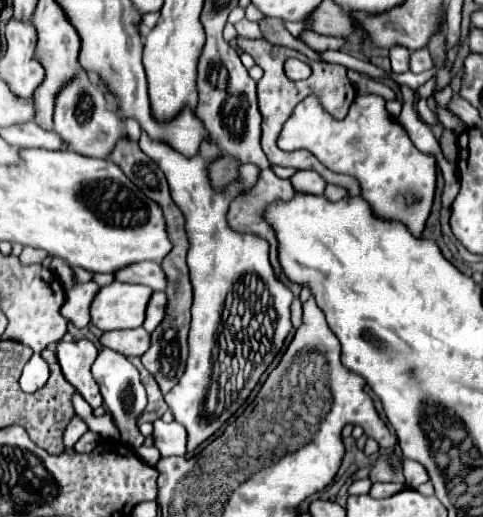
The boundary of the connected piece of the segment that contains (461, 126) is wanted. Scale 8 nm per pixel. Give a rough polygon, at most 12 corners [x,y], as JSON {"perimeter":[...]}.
{"perimeter":[[436,107],[438,118],[446,129],[461,134],[465,123],[450,111]]}

